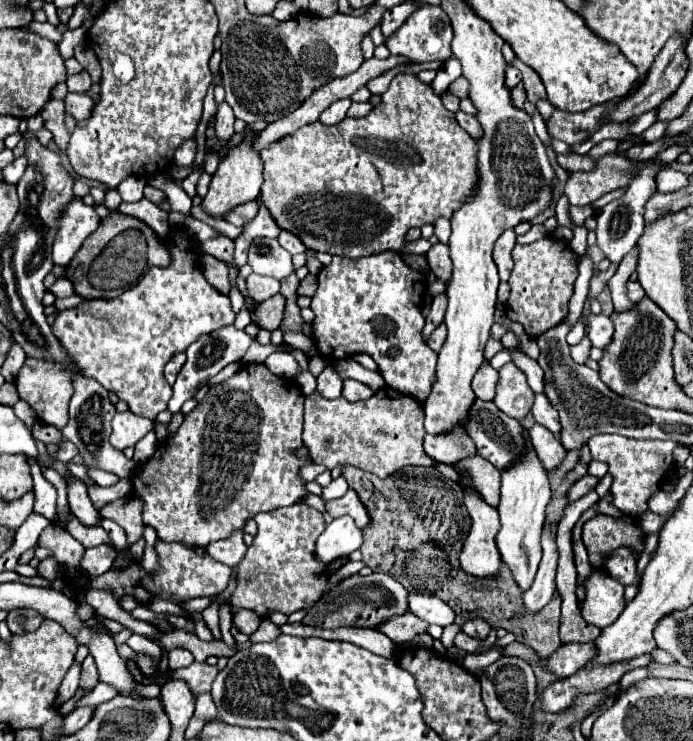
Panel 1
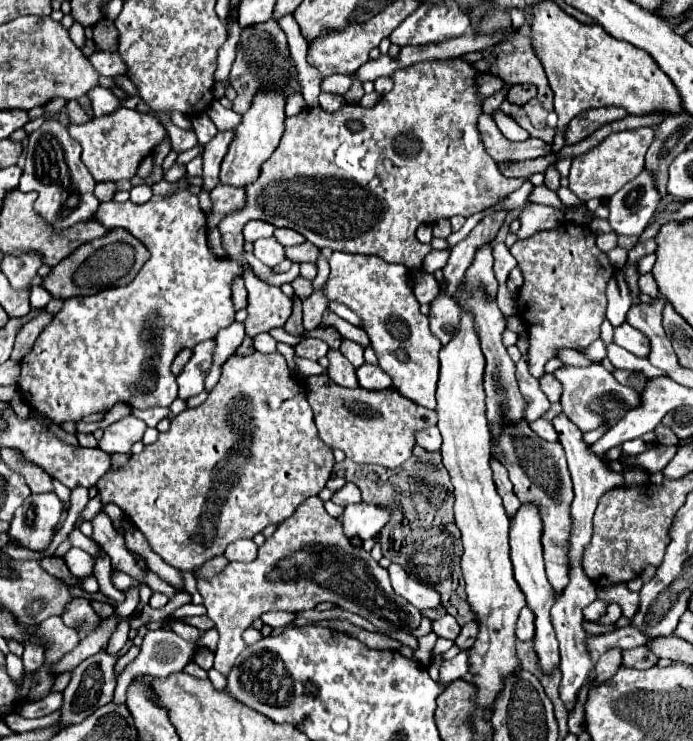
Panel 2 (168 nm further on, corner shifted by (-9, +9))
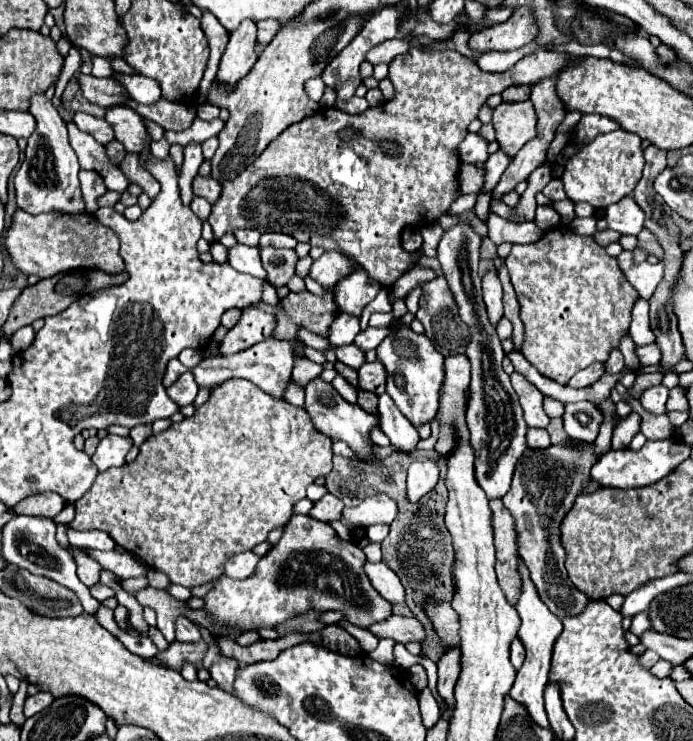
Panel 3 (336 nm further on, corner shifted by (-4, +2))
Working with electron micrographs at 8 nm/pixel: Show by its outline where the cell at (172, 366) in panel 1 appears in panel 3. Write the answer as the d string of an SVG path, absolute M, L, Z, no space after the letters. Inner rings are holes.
M263 340L255 346L251 346L249 350L243 350L243 352L237 352L233 356L215 356L215 358L206 358L202 360L202 364L195 366L195 368L185 368L177 358L173 358L169 364L167 364L167 370L165 370L165 376L163 376L163 386L169 388L183 372L191 372L197 380L199 376L200 387L211 387L229 380L229 378L245 378L249 382L253 382L255 386L259 386L265 394L281 400L283 398L283 392L291 380L291 370L293 370L293 346L295 344L289 344L285 340Z

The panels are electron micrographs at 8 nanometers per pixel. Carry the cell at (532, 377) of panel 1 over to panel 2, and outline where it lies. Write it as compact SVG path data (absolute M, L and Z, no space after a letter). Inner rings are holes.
M544 373L544 375L542 375L540 387L542 387L542 391L546 393L546 397L548 397L552 403L554 403L554 401L560 401L562 385L560 385L560 381L558 381L552 373Z

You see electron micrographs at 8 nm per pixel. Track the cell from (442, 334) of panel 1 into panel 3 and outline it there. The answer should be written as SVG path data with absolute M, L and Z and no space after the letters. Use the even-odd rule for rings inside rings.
M437 276L437 278L429 280L429 284L423 284L423 294L419 298L419 310L417 310L415 318L425 326L425 336L433 342L437 352L441 352L443 356L465 354L469 328L459 318L459 308L453 300L453 292L451 292L451 288L443 276Z

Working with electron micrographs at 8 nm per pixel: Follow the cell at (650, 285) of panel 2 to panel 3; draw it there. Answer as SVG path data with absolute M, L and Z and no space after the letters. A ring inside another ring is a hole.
M624 250L618 257L618 264L625 278L633 284L633 288L639 292L641 298L649 300L651 294L655 292L657 284L661 282L663 276L663 264L649 264L649 262L641 262L637 264L633 260L632 251Z

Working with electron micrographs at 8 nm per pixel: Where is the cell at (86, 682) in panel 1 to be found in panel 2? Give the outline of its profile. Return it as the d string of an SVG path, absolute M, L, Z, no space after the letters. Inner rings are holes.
M96 653L88 659L84 659L74 671L72 671L72 681L68 683L68 687L64 689L64 703L62 703L62 721L70 721L70 725L86 719L90 713L94 713L94 709L106 705L112 701L114 697L114 687L116 687L116 677L114 677L114 665L116 665L118 657L110 655L110 653Z

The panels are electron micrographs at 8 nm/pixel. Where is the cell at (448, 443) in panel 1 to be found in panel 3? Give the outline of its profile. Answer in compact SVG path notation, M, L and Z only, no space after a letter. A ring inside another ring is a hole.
M387 394L379 396L379 418L381 418L379 428L387 434L387 438L393 444L403 446L407 450L413 450L417 446L419 442L417 430L409 424L409 420L405 420L405 416L397 410L395 402Z

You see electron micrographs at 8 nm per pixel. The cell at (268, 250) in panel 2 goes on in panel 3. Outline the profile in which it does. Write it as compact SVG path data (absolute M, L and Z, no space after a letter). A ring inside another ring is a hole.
M235 244L233 248L227 250L227 262L239 272L245 272L257 278L267 278L267 272L263 270L261 260L259 260L259 248Z

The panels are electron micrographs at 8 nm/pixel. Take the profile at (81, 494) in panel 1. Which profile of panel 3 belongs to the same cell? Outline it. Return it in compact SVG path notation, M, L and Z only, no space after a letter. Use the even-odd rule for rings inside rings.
M177 620L177 632L175 632L175 640L179 642L189 642L189 644L195 644L201 640L201 632L195 624L189 624L187 620Z

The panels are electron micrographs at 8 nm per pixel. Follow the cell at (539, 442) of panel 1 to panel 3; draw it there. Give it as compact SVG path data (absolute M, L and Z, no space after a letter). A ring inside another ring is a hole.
M529 428L527 432L527 446L529 448L547 448L549 442L549 434L543 428Z

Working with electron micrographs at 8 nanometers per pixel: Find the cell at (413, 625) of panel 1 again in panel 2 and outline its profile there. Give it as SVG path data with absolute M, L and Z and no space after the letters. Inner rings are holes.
M310 497L310 501L298 505L258 549L254 561L226 565L218 577L198 581L198 591L208 609L208 617L220 633L214 669L224 675L230 673L236 657L246 649L242 633L266 611L304 611L314 609L322 601L330 601L386 631L412 633L422 621L422 613L394 593L388 571L368 551L354 551L342 533L342 521L326 513L320 497Z

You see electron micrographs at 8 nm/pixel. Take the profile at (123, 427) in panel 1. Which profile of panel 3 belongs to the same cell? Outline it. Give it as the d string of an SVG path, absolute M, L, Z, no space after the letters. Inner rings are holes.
M105 436L99 446L95 456L91 458L93 464L97 466L99 472L105 472L109 468L117 468L125 464L125 454L131 448L131 438L121 438L121 436Z

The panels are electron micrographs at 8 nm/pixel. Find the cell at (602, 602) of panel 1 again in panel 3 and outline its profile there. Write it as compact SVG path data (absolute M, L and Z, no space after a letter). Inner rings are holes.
M641 612L641 614L633 616L631 632L633 632L635 636L641 636L641 634L643 634L643 632L647 632L649 628L651 628L651 624L649 624L649 618L647 618L647 614L645 614L645 612Z

